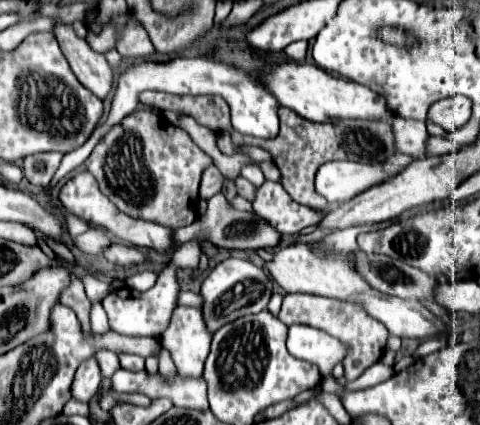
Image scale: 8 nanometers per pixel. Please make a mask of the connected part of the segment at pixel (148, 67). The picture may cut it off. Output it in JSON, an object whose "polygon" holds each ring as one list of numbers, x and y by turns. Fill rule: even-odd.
{"polygon":[[176,57,166,63,138,61,130,67,126,67,116,79,116,93,112,99,112,109,110,109,108,121,102,127,98,127,88,141,98,143,112,125,118,125,126,115,136,111,138,93,142,93,146,89,164,91,164,93,172,93,172,95,220,95,222,99,228,101,228,105,232,109,232,127,236,131,240,131,242,135,258,137,258,139,274,139,278,135,278,115,276,115,278,101,250,73,222,65,222,63,212,63,206,59]]}

